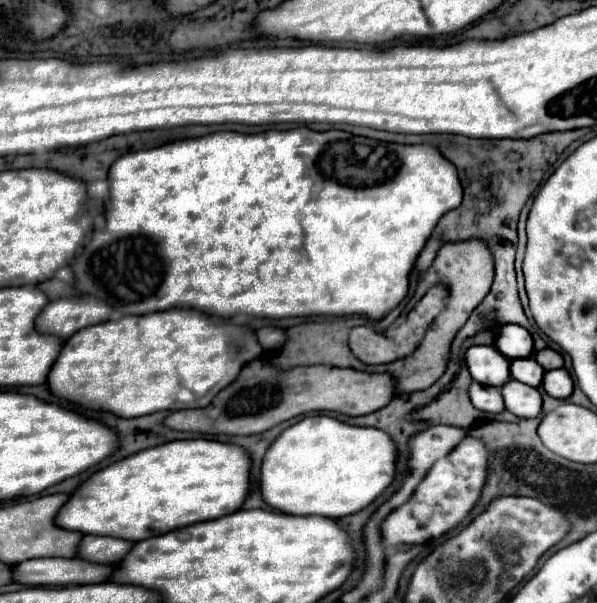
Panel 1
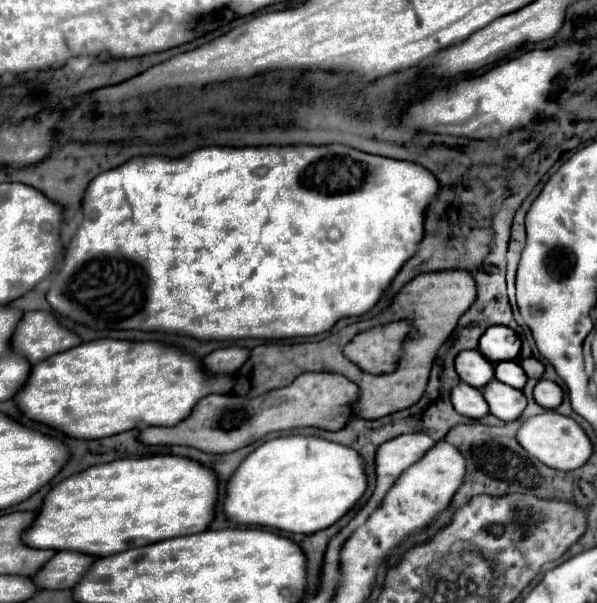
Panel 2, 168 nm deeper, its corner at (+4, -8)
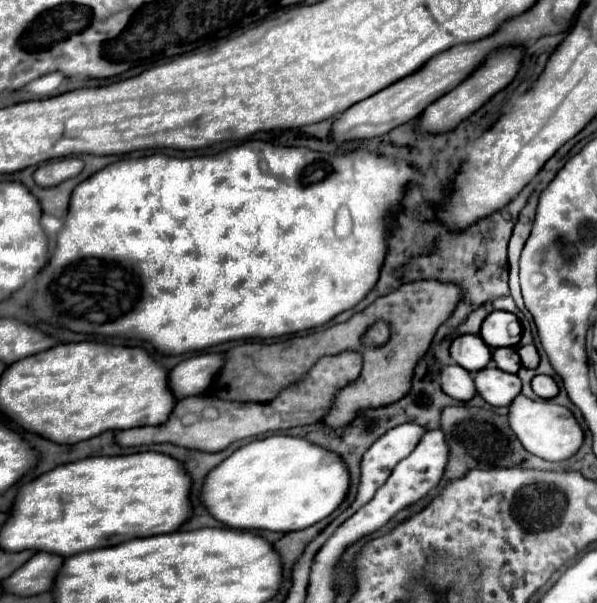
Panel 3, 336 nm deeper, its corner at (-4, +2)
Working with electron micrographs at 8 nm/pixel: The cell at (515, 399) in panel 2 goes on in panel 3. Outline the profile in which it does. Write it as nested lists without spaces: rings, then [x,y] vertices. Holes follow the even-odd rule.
[[[494,363],[476,373],[474,383],[478,395],[486,399],[492,407],[508,407],[510,401],[514,401],[514,397],[518,397],[522,391],[522,381],[518,379],[518,375],[504,373],[496,369]]]

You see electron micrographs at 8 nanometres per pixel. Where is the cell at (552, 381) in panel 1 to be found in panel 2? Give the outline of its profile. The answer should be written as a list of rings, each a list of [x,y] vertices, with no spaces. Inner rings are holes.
[[[540,379],[534,387],[534,401],[544,409],[556,409],[562,403],[562,389],[554,381]]]

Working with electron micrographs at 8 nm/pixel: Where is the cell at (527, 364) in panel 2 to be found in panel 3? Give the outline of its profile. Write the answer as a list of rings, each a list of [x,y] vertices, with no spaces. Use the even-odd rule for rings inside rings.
[[[526,345],[526,347],[520,347],[518,349],[518,355],[522,359],[522,365],[528,367],[528,369],[536,369],[538,363],[540,363],[540,355],[536,351],[534,345]]]

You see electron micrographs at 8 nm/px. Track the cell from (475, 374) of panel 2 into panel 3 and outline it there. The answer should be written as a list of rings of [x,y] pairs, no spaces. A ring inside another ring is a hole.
[[[462,335],[452,341],[452,359],[470,373],[482,371],[492,361],[492,349],[478,335]]]

